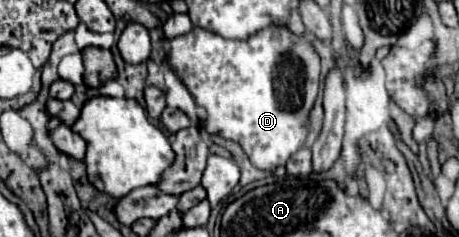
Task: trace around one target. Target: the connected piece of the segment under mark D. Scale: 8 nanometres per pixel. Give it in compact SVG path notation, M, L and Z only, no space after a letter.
M194 27L188 35L170 41L168 63L176 77L188 87L196 103L208 111L208 119L202 123L204 129L236 141L256 169L274 171L304 145L308 113L316 101L320 81L320 59L306 37L296 37L286 27L266 27L246 41L226 41L220 35Z

